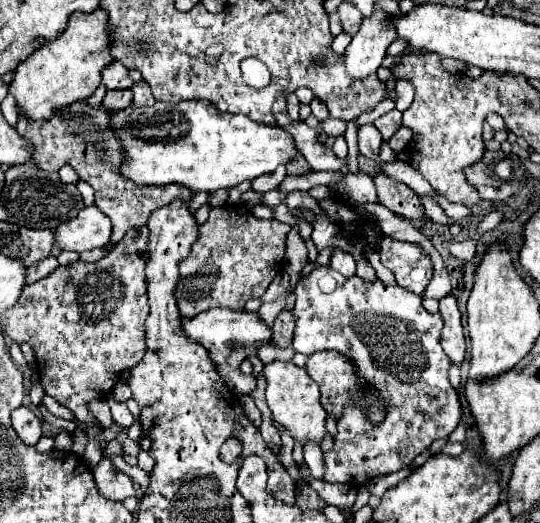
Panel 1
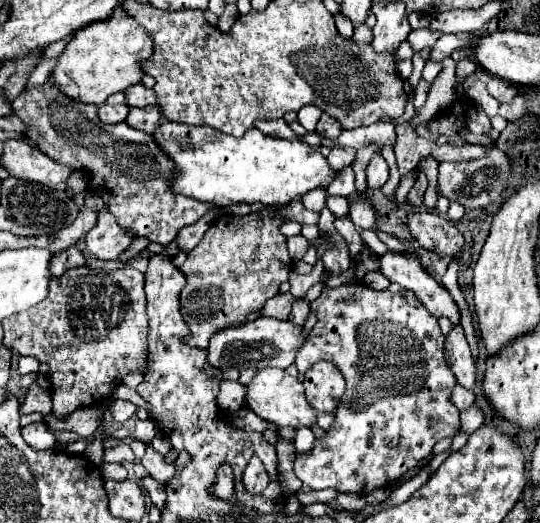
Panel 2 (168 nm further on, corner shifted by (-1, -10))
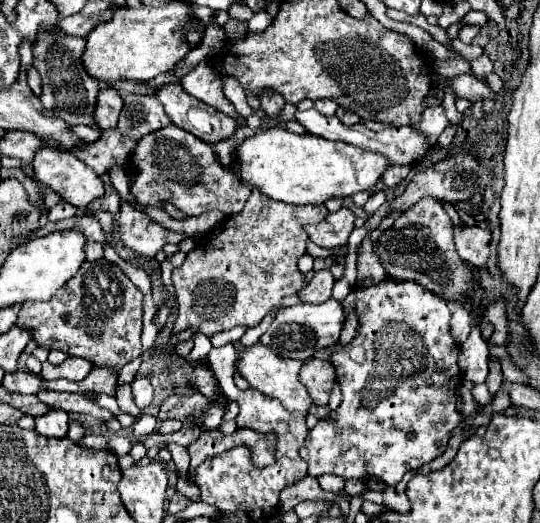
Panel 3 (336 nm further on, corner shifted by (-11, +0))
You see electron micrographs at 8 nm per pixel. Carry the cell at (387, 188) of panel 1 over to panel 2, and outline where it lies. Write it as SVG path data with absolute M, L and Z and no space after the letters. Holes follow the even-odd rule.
M421 212L409 214L407 226L411 236L419 242L421 248L437 252L441 258L457 258L465 240L463 234L451 224L445 216Z

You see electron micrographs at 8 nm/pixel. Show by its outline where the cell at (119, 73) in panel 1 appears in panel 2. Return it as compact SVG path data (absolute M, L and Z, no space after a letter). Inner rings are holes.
M135 84L135 86L127 88L125 96L127 96L127 104L129 106L137 106L137 108L157 106L157 96L153 94L153 90L145 88L143 84Z

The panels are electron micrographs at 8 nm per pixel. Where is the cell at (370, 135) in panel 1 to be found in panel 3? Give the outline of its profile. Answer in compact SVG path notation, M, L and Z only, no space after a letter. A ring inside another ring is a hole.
M389 166L385 172L383 172L383 184L387 184L389 188L395 188L401 180L407 178L409 174L409 166Z

